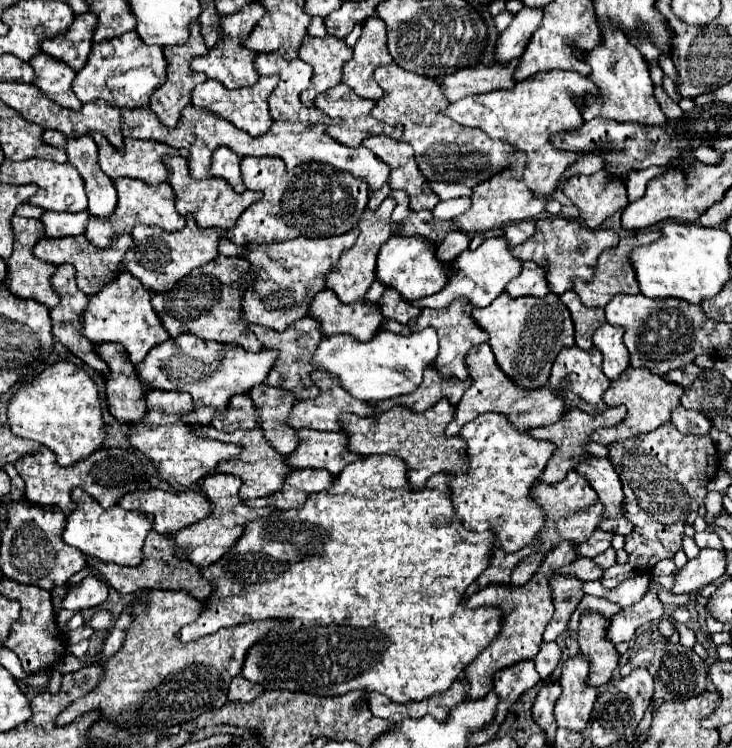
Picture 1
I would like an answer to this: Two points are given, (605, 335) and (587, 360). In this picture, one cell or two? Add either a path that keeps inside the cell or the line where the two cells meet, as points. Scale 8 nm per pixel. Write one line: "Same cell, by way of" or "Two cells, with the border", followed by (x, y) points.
Two cells, with the border (593, 346), (597, 347), (597, 349), (599, 349), (599, 351), (601, 351), (601, 353), (603, 354), (603, 373), (605, 373), (605, 375), (612, 380)

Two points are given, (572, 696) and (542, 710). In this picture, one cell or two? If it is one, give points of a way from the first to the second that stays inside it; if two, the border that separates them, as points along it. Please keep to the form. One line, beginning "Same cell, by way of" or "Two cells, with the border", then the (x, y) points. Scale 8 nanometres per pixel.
Two cells, with the border (555, 728), (556, 721), (554, 716), (554, 706), (556, 700), (561, 696), (562, 693), (561, 684), (558, 681)

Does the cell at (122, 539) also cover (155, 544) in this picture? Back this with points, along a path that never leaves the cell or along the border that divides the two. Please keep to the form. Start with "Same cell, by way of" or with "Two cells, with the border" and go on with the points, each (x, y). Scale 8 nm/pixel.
Two cells, with the border (86, 558), (102, 561), (104, 564), (116, 563), (122, 566), (140, 567), (144, 564), (145, 539), (153, 530)

